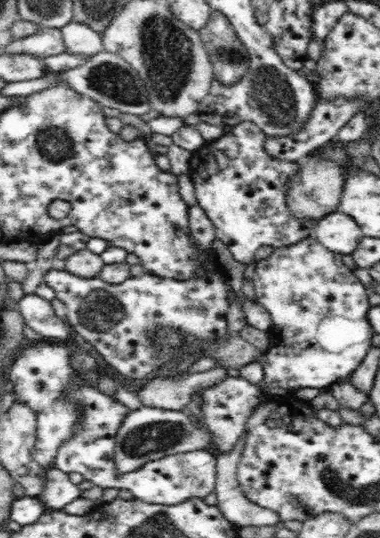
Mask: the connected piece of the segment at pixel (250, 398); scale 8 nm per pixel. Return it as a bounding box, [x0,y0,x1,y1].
[200,376,263,453]

